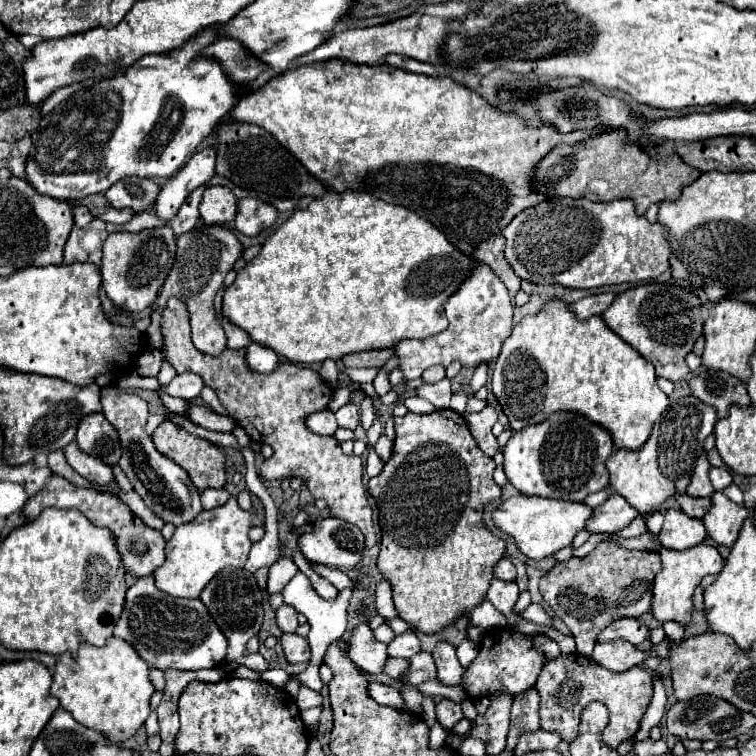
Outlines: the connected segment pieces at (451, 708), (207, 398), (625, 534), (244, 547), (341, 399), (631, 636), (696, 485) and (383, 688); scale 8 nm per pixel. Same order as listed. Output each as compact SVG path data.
M441 700L435 706L437 721L446 729L451 729L455 722L459 722L463 718L461 706L451 702L451 700Z
M203 386L203 388L201 388L201 394L199 394L199 396L201 396L201 400L203 400L203 402L205 402L207 406L211 406L213 410L217 410L219 414L227 414L227 412L225 412L225 408L221 406L221 402L217 400L217 396L213 394L213 390L211 390L211 388Z
M639 514L629 526L625 526L621 532L617 532L617 536L621 536L621 538L637 538L637 536L645 534L645 530L647 530L645 514Z
M231 496L227 504L203 510L195 520L185 526L175 528L175 534L165 546L165 564L157 568L157 586L175 598L197 598L201 590L223 570L223 568L243 568L253 542L249 540L249 530L257 518L257 508L243 510Z
M349 387L335 389L328 409L332 412L336 412L341 406L345 405L349 401L350 393L351 391Z
M621 618L621 620L615 620L609 628L605 628L605 632L601 632L601 636L597 638L599 642L603 640L629 640L631 644L639 646L647 640L649 636L649 628L637 620L637 618Z
M703 452L697 460L697 466L695 466L695 472L693 472L693 478L687 486L687 494L689 496L711 496L713 492L713 486L709 482L709 460L707 460L707 454Z
M375 680L369 682L369 694L373 694L373 700L377 700L383 706L389 706L389 708L395 708L395 710L405 708L403 696L387 684L381 684L381 682L375 682Z

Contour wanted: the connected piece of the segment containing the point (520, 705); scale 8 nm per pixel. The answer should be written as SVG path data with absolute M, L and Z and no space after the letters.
M535 688L517 694L511 708L511 730L507 738L507 750L511 752L517 744L519 734L533 732L539 728L539 692Z

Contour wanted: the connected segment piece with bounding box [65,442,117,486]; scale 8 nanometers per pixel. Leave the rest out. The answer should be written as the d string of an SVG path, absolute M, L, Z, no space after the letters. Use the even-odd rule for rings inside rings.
M75 442L65 446L65 458L71 464L71 468L75 472L79 472L83 478L87 478L89 482L101 484L101 486L117 484L117 480L113 476L113 468L107 464L101 464L101 460L93 460L93 456L81 452Z

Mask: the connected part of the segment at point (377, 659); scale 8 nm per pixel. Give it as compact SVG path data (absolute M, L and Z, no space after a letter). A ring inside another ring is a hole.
M359 624L349 638L349 656L351 660L371 676L383 674L387 662L387 646L373 638L373 632L367 624Z

